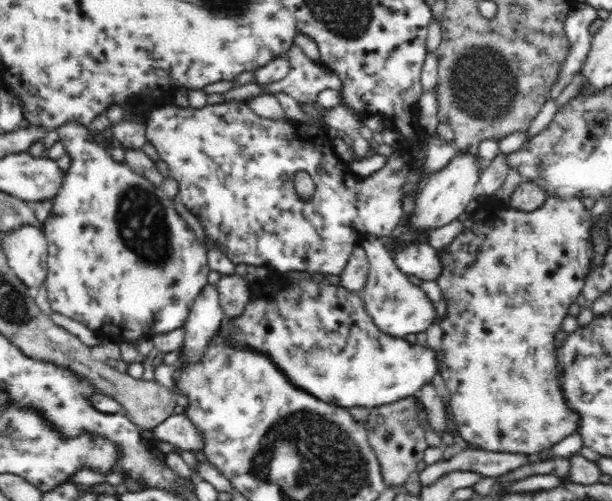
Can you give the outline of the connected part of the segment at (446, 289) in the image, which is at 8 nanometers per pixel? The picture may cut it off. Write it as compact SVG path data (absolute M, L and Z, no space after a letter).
M551 193L547 195L546 202L534 212L522 212L509 205L504 212L502 212L502 208L492 208L492 216L487 220L480 220L479 210L478 214L473 212L464 222L464 229L456 236L454 242L448 248L439 251L442 274L436 278L436 282L441 289L442 297L445 296L445 300L447 300L447 315L440 322L436 322L434 326L434 329L442 336L443 358L439 372L449 390L449 406L453 412L458 434L474 449L537 455L548 451L566 436L577 433L578 415L566 404L563 390L558 384L557 356L555 355L557 343L554 334L561 328L562 321L569 314L570 305L574 304L576 298L580 296L583 284L595 266L592 263L594 251L590 240L590 229L595 219L590 211L586 211L582 201L577 196L561 198L553 196Z

